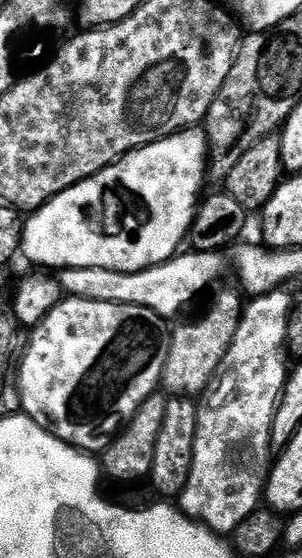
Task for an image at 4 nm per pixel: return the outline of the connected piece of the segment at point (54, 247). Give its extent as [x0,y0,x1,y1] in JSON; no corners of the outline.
[22,128,208,272]

